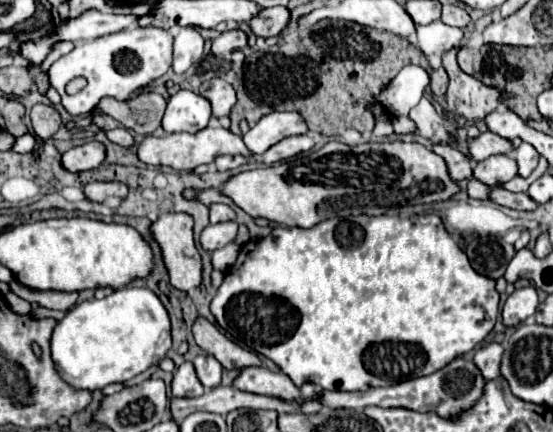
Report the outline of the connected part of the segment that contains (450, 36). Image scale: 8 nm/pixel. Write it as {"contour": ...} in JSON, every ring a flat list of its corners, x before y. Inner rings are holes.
{"contour":[[432,21,430,25,416,27,418,33,418,49,426,55,432,65,432,55,444,55,452,47,456,47,462,39,462,29,444,25,442,21]]}

